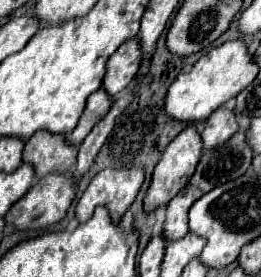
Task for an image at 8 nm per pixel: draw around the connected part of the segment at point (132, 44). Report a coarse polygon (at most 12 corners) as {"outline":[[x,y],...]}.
{"outline":[[137,38],[123,42],[109,58],[105,90],[117,96],[143,62]]}

